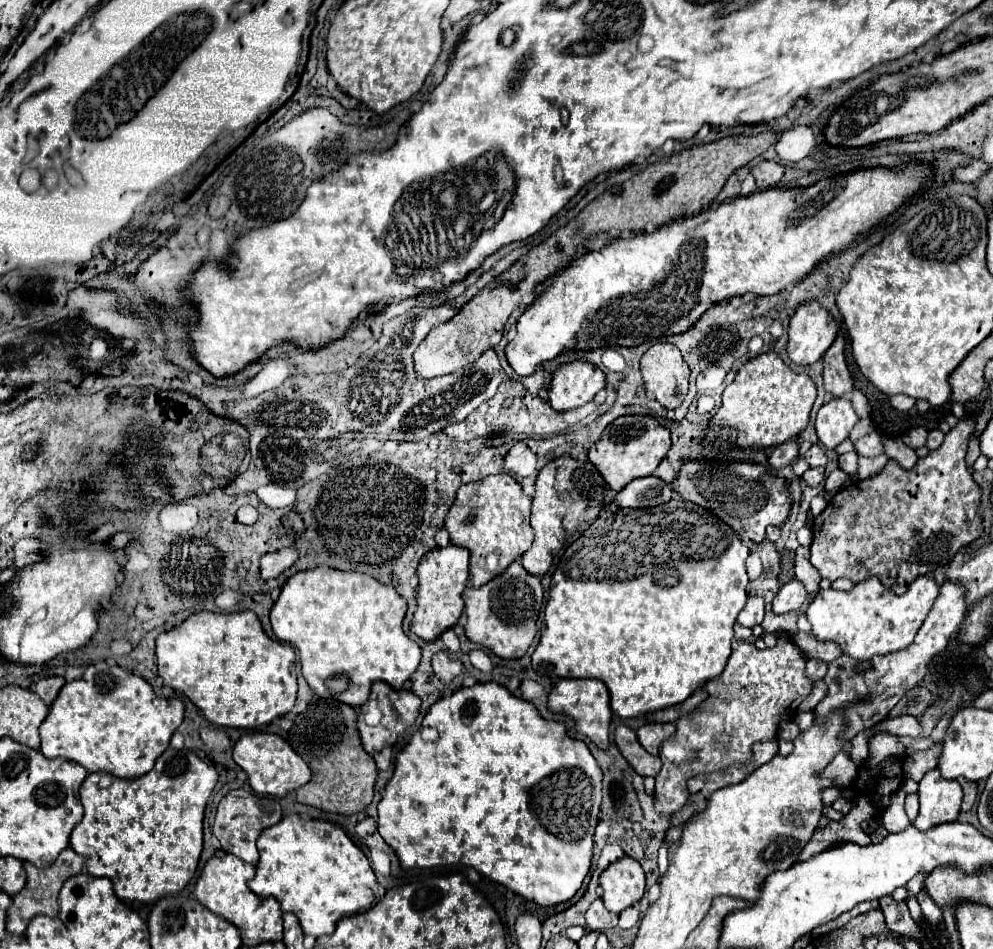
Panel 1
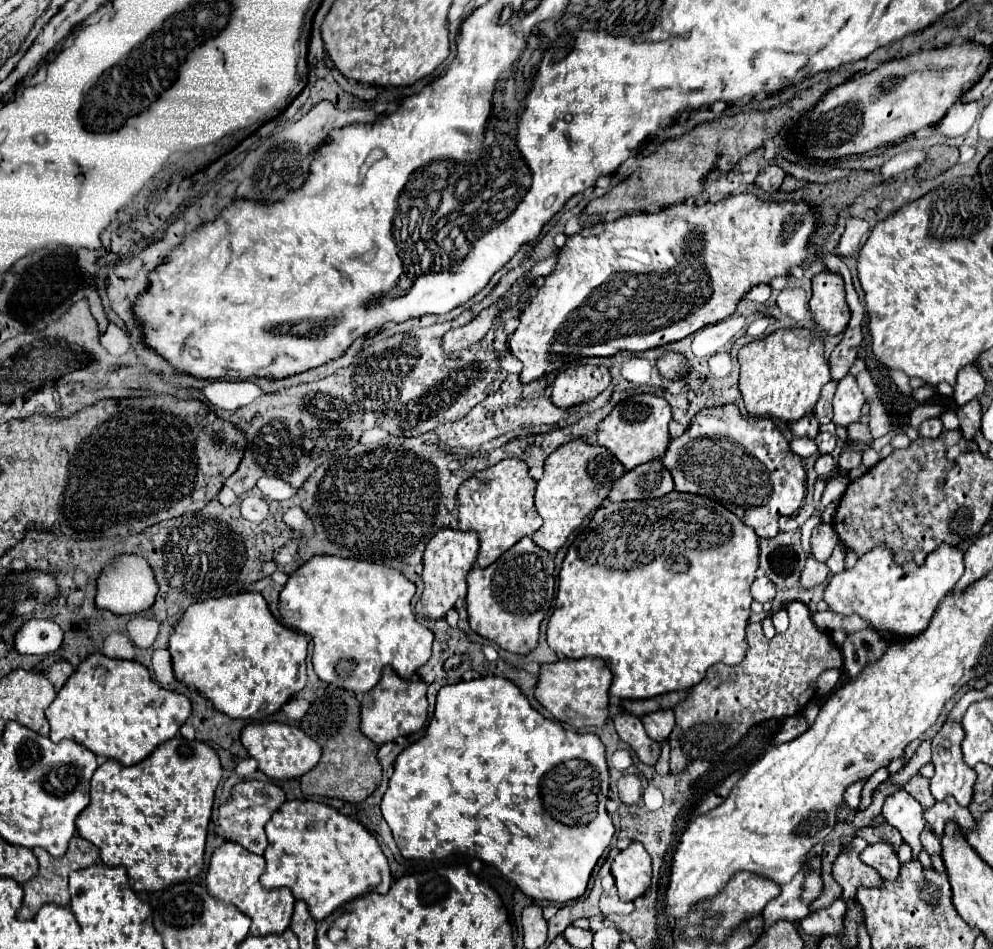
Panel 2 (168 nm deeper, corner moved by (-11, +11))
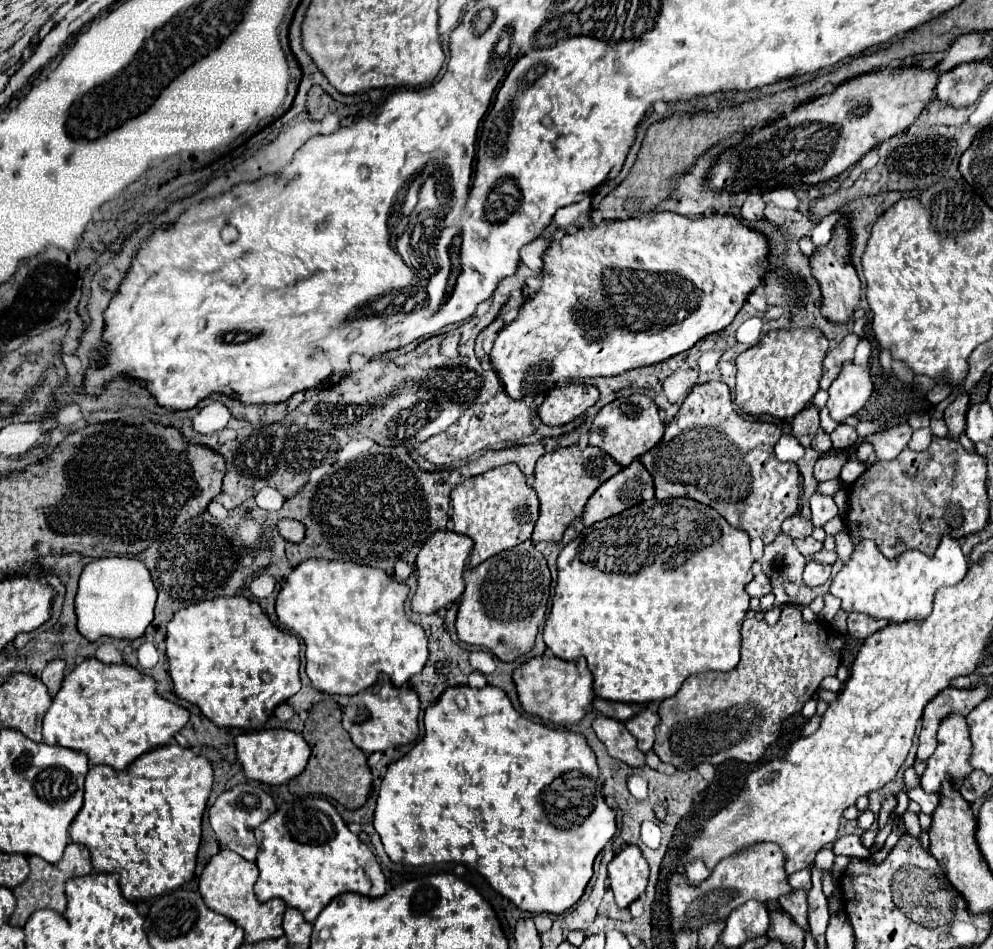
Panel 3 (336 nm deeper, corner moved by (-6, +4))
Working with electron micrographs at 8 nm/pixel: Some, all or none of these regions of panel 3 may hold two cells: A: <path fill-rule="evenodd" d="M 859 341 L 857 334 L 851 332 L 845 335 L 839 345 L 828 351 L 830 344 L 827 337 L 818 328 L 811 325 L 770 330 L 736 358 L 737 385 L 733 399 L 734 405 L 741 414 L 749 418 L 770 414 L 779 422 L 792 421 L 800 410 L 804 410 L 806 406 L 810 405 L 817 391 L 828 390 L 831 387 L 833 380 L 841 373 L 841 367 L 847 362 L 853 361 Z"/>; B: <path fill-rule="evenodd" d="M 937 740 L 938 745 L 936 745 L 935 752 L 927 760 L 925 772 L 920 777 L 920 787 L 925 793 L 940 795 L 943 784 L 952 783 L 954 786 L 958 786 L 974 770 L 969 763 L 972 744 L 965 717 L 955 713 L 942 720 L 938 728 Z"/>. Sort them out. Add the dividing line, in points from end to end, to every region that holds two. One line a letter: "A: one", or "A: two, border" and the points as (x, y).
A: two, border (828, 351), (821, 365), (820, 389)
B: one

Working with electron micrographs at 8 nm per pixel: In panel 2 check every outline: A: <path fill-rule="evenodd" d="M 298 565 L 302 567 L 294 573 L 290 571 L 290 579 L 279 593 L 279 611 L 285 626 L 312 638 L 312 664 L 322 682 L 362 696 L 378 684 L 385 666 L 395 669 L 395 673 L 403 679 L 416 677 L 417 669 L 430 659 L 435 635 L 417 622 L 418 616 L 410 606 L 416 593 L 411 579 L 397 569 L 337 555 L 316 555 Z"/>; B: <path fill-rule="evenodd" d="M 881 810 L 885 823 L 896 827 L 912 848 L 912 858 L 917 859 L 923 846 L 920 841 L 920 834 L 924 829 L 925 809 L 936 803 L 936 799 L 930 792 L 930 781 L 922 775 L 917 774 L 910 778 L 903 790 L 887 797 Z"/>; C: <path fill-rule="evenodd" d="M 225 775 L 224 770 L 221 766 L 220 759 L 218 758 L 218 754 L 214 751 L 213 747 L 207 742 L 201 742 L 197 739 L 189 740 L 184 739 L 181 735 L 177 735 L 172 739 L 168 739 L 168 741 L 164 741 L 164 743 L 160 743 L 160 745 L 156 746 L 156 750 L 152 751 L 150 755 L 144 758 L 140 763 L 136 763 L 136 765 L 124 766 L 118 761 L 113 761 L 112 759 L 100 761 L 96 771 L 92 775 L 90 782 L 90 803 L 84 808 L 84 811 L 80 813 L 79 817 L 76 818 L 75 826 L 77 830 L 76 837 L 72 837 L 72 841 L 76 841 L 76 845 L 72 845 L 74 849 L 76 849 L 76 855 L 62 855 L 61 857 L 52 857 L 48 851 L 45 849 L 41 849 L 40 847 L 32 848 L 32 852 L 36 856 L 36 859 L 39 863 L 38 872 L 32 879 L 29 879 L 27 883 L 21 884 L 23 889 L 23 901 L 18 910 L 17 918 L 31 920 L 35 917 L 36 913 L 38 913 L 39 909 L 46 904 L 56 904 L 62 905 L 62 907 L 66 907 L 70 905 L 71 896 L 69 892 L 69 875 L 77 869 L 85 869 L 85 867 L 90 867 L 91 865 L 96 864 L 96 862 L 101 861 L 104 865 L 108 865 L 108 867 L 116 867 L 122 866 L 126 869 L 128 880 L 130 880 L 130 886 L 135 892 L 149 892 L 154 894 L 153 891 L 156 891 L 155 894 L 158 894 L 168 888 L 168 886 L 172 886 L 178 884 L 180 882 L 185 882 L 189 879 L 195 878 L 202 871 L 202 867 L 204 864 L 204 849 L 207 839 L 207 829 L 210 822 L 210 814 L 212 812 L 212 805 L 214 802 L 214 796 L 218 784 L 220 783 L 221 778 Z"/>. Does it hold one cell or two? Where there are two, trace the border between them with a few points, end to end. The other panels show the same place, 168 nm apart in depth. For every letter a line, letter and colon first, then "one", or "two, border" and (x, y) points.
A: one
B: two, border (903, 790), (905, 789), (924, 810)
C: two, border (77, 834), (89, 840), (98, 849), (99, 860)

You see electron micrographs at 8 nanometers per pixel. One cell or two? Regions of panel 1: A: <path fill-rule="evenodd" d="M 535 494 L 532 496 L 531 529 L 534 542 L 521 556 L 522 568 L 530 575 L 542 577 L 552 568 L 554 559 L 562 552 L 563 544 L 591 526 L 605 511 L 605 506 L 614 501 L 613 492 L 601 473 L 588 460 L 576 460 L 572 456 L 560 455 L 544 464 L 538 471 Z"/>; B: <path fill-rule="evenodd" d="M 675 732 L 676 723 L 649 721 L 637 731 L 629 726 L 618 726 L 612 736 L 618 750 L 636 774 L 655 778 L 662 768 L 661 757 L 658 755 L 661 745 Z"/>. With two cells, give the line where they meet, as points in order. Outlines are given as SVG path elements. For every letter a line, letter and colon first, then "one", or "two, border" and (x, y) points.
A: one
B: two, border (636, 731), (638, 741), (650, 753), (657, 755)

